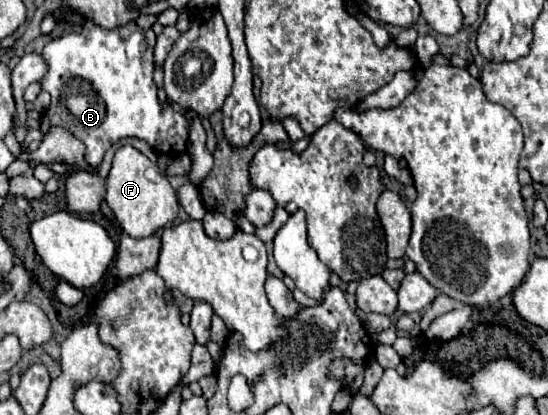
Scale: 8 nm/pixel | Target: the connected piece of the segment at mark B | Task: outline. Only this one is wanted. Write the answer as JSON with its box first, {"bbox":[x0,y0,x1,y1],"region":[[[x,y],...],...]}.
{"bbox":[40,21,190,169],"region":[[[86,21],[82,33],[68,33],[50,41],[42,51],[48,71],[40,85],[52,95],[52,103],[42,117],[40,129],[48,131],[60,125],[72,131],[84,141],[84,161],[94,169],[102,163],[104,153],[126,137],[146,141],[160,155],[184,155],[190,125],[182,113],[158,101],[158,89],[152,81],[154,43],[154,31],[144,31],[134,21],[112,31]]]}

